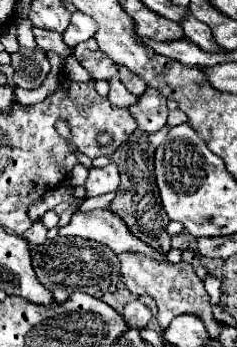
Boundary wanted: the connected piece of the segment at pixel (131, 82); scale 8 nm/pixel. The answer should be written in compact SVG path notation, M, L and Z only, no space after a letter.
M119 67L119 79L121 79L121 83L131 91L131 95L135 95L135 97L143 95L145 89L147 89L145 83L143 83L137 75L131 75L127 67Z

